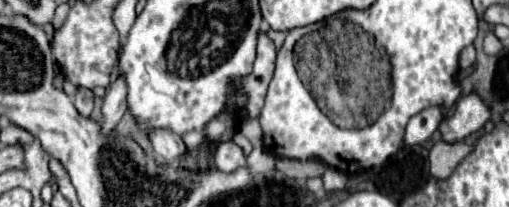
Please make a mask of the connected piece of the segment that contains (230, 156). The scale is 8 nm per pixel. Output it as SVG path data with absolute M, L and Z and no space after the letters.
M232 140L230 142L222 142L216 150L216 166L222 170L222 172L232 172L240 166L246 164L246 156L242 152L242 148L238 144L234 144Z

